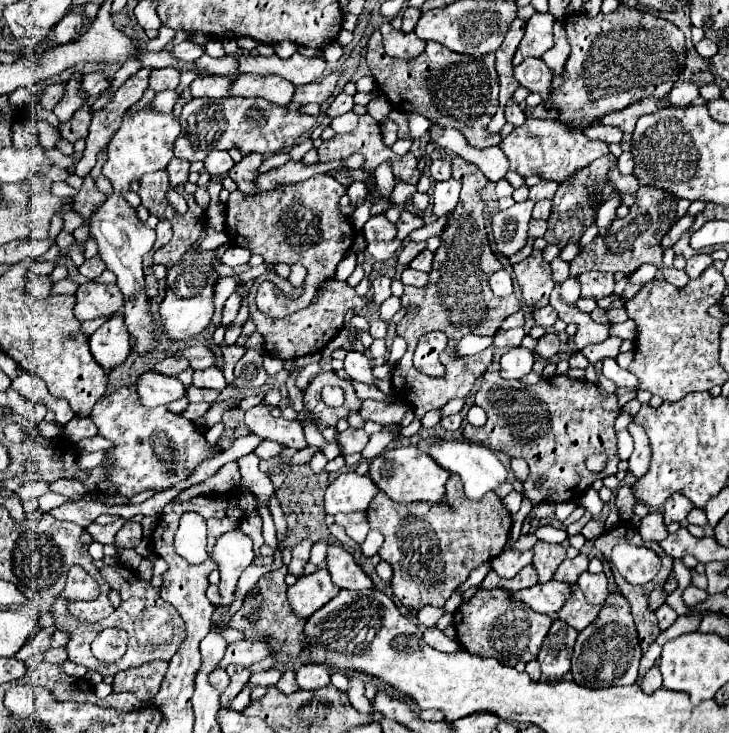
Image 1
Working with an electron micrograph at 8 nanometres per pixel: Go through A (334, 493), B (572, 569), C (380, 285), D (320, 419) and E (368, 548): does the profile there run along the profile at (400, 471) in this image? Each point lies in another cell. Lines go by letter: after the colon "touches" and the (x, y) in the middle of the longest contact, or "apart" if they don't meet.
A: touches (373, 482)
B: apart
C: apart
D: apart
E: apart

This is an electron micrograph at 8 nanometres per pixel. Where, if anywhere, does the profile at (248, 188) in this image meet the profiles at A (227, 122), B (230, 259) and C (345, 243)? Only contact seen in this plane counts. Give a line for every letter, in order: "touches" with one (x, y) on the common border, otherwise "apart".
A: touches (255, 152)
B: apart
C: touches (245, 195)

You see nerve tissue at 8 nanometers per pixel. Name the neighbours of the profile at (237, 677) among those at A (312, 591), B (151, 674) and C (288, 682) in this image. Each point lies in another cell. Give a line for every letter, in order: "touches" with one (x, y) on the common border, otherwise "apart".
A: apart
B: apart
C: apart

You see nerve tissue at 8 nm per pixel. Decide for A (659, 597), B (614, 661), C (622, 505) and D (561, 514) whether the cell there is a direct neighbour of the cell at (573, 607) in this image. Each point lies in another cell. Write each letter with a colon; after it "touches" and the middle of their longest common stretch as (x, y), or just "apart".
A: apart
B: touches (593, 620)
C: apart
D: apart

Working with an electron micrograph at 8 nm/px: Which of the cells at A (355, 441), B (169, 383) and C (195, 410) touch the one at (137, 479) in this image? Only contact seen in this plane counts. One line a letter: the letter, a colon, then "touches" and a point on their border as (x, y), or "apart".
A: apart
B: touches (141, 400)
C: touches (188, 419)

